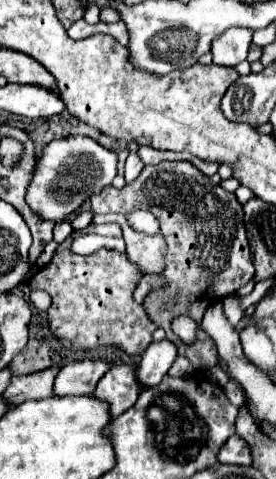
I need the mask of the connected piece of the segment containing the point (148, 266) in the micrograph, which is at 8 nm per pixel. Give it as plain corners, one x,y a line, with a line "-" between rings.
96,214
92,220
104,222
116,222
120,224
126,240
126,254
132,262
140,264
140,270
144,274
150,272
164,272
164,256
166,256
166,240
162,234
148,236
144,232
134,230
124,214

